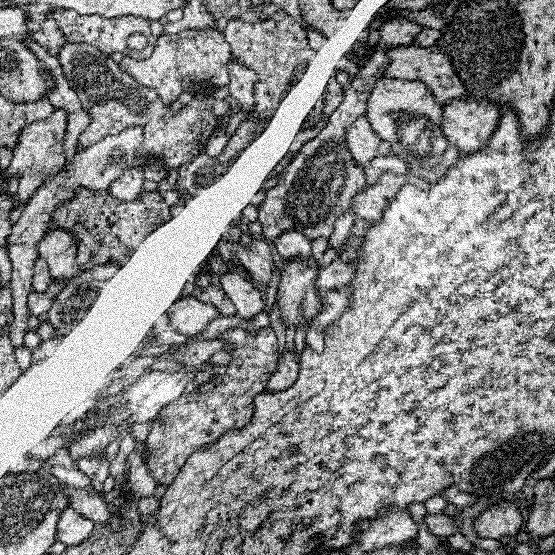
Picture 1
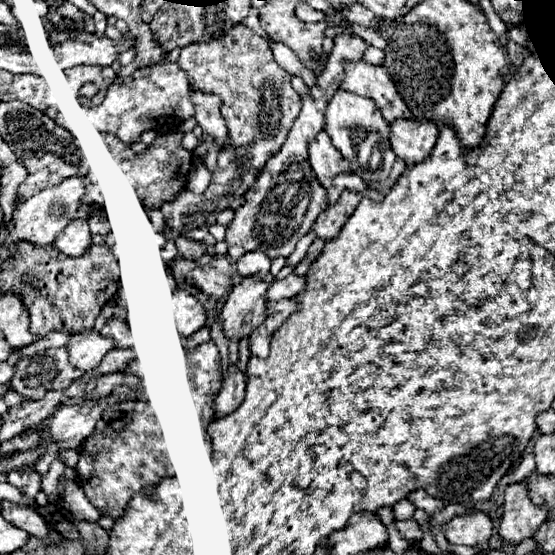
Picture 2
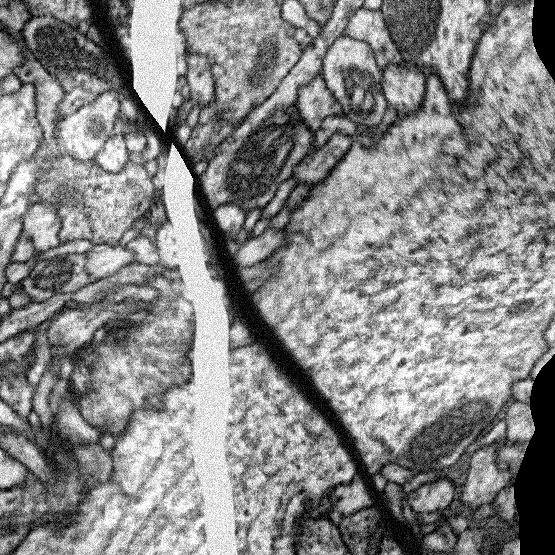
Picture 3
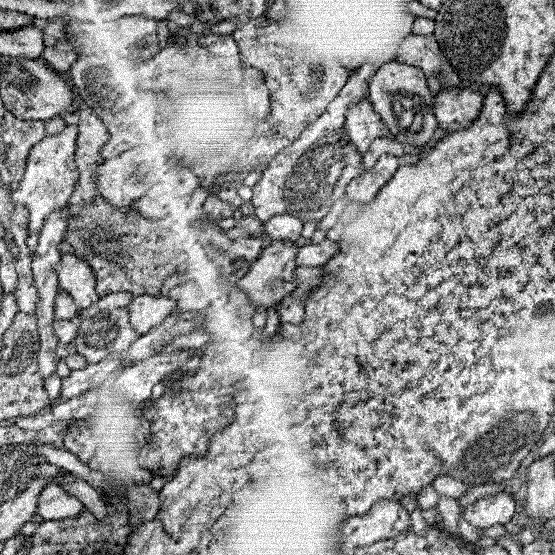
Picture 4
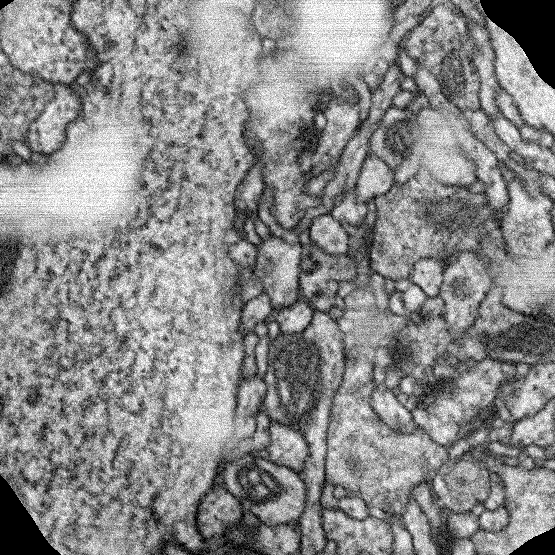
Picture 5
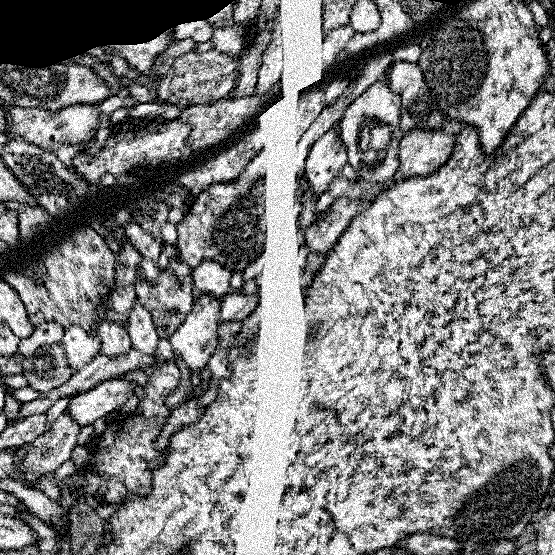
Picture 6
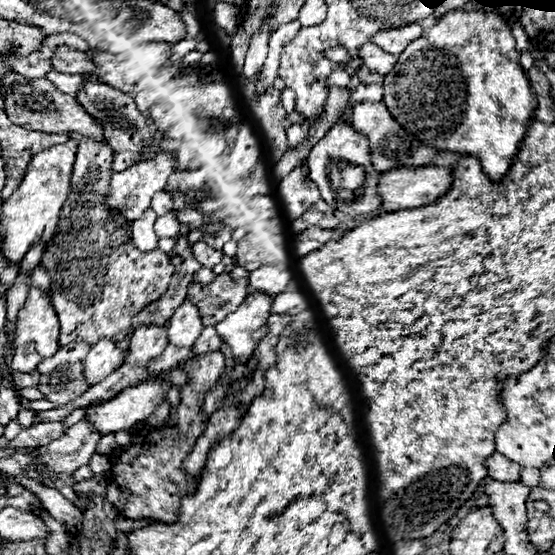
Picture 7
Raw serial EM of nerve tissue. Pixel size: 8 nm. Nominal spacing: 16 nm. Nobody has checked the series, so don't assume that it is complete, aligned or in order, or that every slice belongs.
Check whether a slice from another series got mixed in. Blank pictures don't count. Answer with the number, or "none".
none

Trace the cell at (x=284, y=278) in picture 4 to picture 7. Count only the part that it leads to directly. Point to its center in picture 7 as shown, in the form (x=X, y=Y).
(x=242, y=330)

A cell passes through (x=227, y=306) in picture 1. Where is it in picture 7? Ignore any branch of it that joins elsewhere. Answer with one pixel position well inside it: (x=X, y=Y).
(x=146, y=346)

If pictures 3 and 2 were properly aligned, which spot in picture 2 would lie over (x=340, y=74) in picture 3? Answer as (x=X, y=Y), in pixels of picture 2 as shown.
(x=343, y=130)

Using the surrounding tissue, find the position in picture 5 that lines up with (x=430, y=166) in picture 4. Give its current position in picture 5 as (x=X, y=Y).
(x=207, y=451)

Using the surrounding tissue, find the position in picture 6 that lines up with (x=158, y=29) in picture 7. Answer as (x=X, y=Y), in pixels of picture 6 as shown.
(x=78, y=90)

